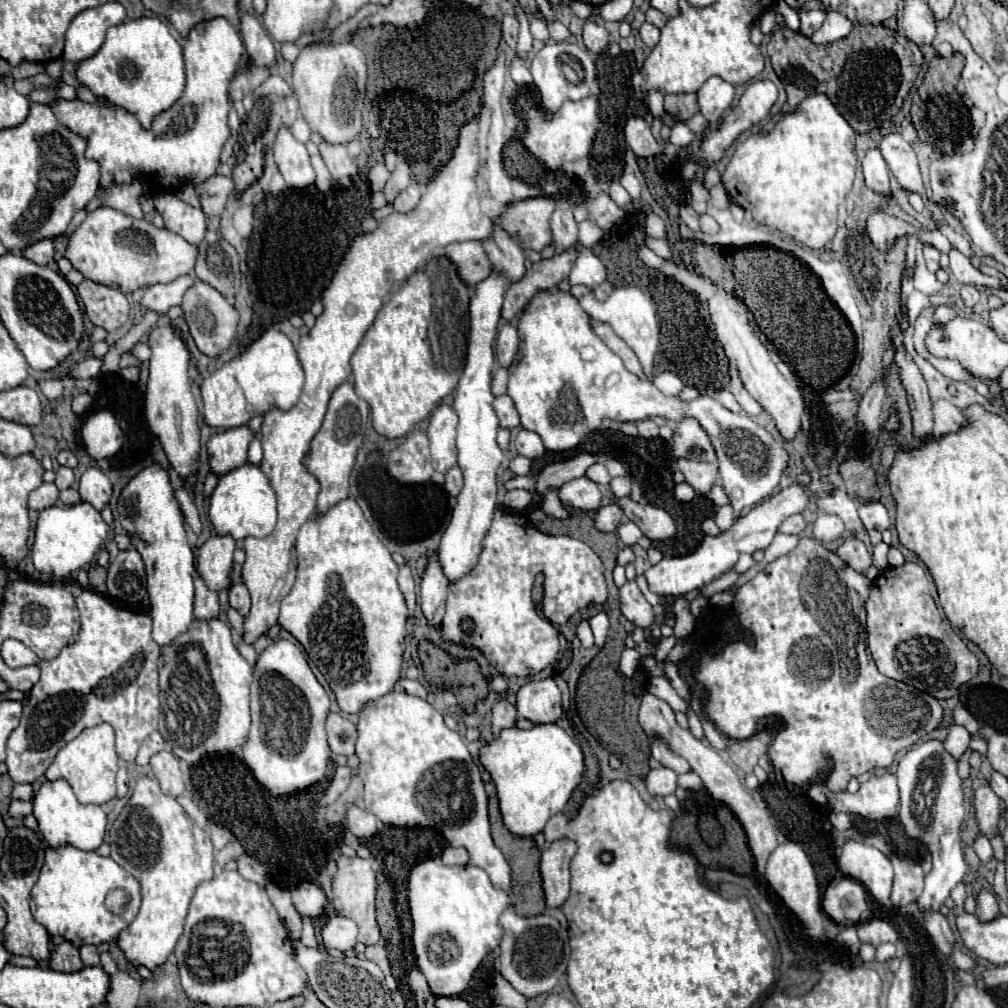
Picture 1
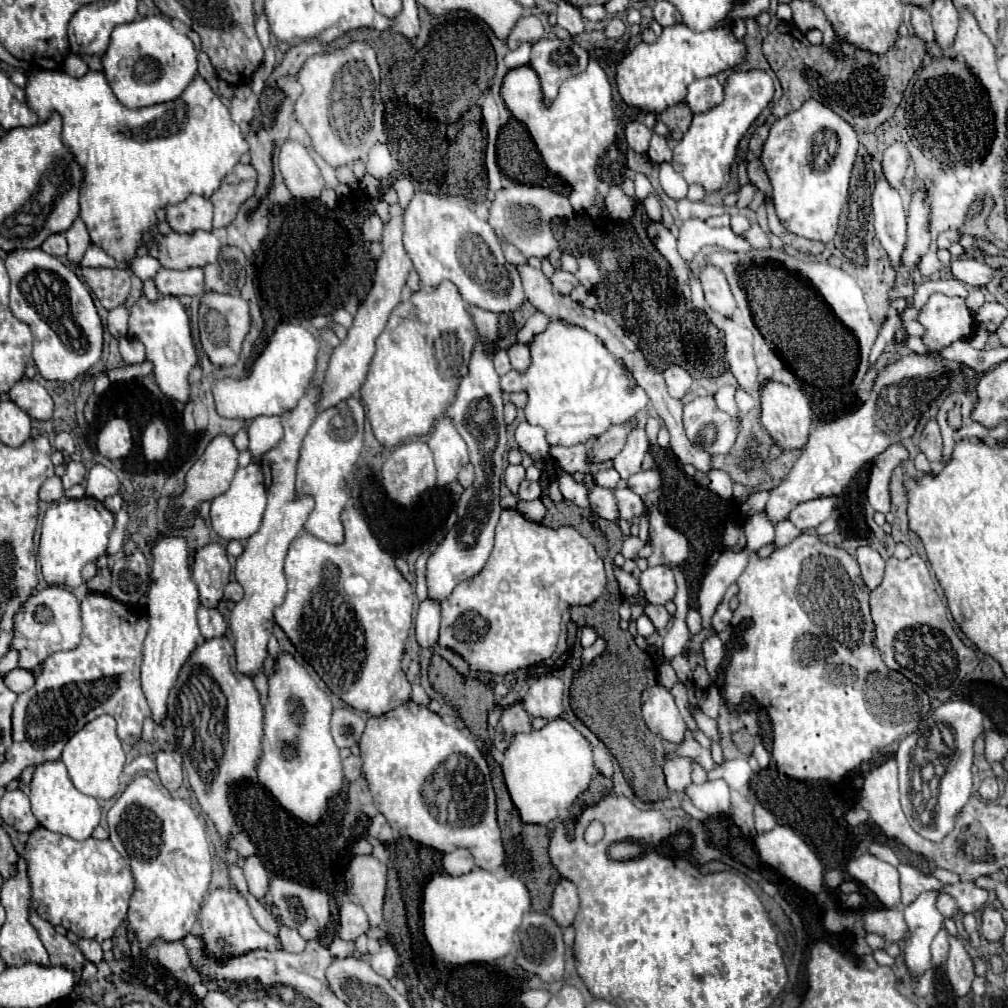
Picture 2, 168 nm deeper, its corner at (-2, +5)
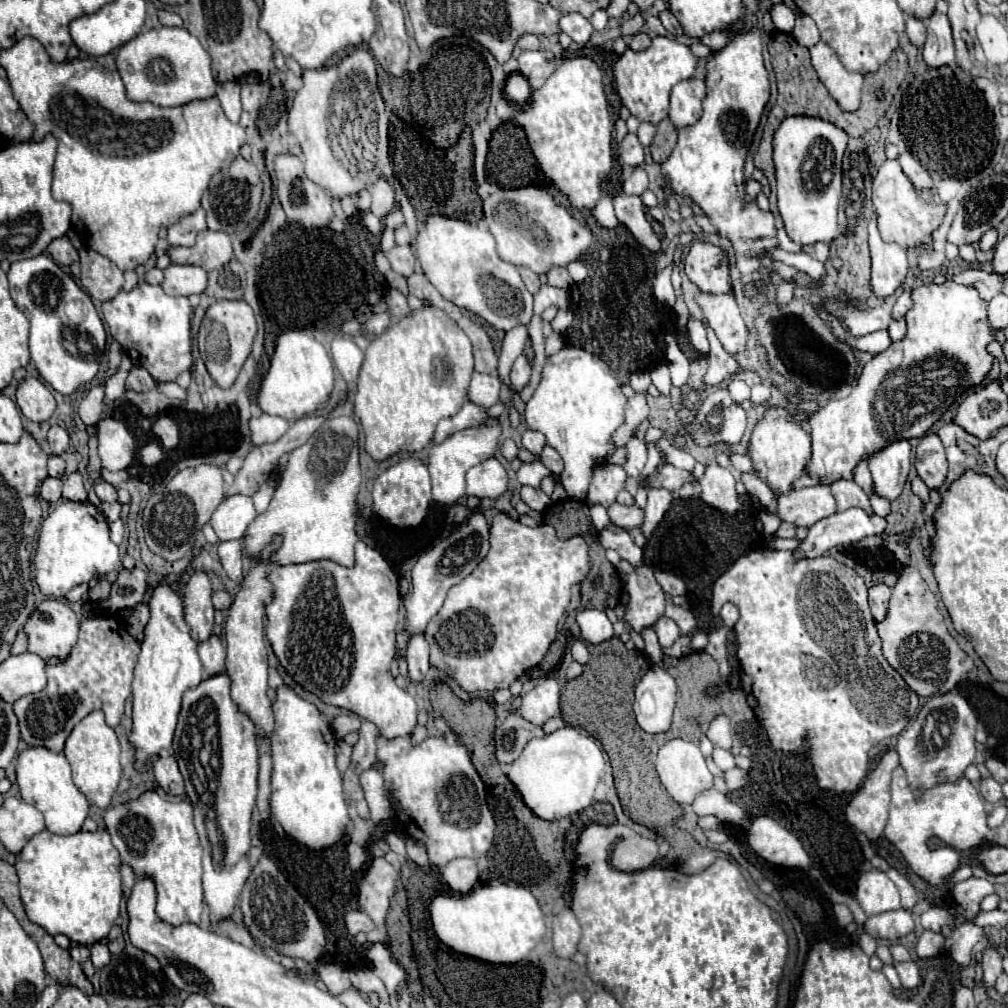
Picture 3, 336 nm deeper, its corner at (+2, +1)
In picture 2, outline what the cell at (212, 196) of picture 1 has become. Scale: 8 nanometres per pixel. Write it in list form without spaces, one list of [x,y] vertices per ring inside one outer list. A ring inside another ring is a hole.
[[[238,164],[230,174],[224,176],[220,188],[210,196],[214,204],[214,228],[228,226],[238,206],[254,194],[256,188],[256,170],[250,164]]]

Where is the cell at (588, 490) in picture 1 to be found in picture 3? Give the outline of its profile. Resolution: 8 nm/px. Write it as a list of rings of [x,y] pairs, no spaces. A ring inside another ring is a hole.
[[[618,502],[608,506],[608,514],[614,526],[620,526],[624,530],[640,528],[644,522],[644,510],[638,506],[622,506]]]

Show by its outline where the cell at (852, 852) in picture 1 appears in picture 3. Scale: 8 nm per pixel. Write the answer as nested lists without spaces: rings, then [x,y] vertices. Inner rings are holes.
[[[870,870],[860,874],[856,884],[856,900],[868,916],[902,908],[898,888],[880,870]]]

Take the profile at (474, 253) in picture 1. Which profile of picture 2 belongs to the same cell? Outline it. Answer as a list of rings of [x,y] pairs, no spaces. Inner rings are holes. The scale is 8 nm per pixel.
[[[416,192],[410,204],[404,210],[404,248],[410,256],[414,270],[420,276],[424,286],[438,286],[442,280],[450,280],[460,290],[462,298],[478,308],[492,310],[492,312],[514,312],[526,300],[520,284],[520,276],[516,268],[506,262],[502,248],[496,240],[494,230],[488,226],[489,213],[485,208],[470,210],[466,202],[430,194],[430,192]]]

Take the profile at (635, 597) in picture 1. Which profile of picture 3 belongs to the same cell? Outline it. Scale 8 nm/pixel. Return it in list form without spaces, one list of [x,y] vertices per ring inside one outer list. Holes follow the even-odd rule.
[[[662,618],[662,620],[658,620],[658,624],[656,624],[656,634],[658,634],[658,640],[660,640],[660,646],[662,648],[670,648],[678,638],[680,638],[680,628],[678,628],[678,624],[674,622],[674,620],[670,620],[670,618]]]

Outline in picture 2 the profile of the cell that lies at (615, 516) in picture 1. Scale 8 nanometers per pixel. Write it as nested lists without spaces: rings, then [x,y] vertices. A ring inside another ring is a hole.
[[[616,488],[614,498],[618,504],[620,520],[632,520],[642,514],[642,498],[634,494],[630,488]]]

